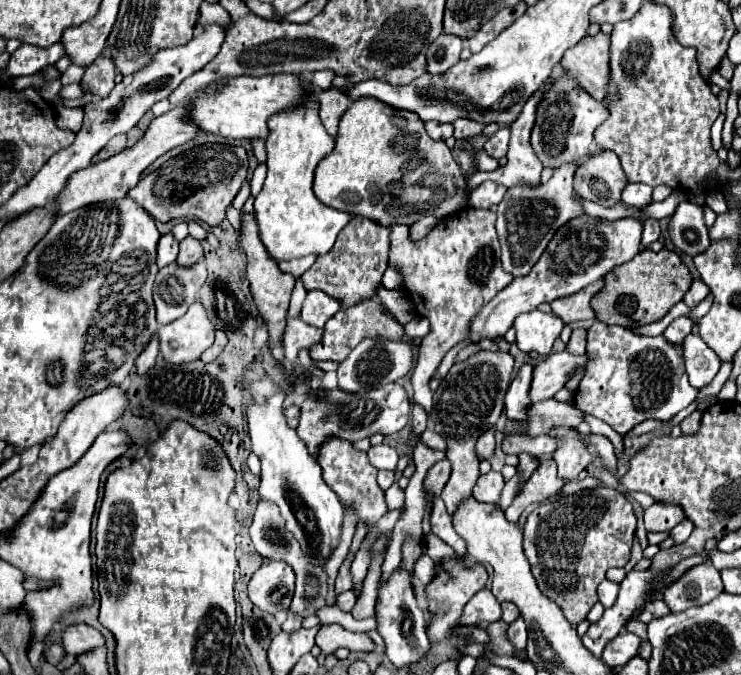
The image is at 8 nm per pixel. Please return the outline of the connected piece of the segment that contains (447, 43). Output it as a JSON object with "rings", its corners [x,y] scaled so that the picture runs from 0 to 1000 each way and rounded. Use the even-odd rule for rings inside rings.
{"rings":[[[595,49],[584,67],[576,73],[576,102],[579,108],[601,108],[606,99],[611,99],[619,90],[625,73],[625,58],[617,52]]]}

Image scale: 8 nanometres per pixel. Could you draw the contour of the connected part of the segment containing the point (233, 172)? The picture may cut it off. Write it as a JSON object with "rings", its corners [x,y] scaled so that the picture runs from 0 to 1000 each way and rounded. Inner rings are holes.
{"rings":[[[279,212],[228,236],[212,253],[196,259],[188,274],[174,283],[174,292],[212,327],[225,330],[233,324],[263,321],[287,336],[304,324],[304,310],[331,271],[333,253],[336,230],[328,218]]]}

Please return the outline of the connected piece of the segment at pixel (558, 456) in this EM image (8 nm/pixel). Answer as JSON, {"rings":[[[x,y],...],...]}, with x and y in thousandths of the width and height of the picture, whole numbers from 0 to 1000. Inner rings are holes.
{"rings":[[[749,633],[741,644],[746,647],[760,647],[754,656],[746,680],[752,683],[754,692],[754,707],[760,713],[776,713],[779,704],[798,686],[800,674],[792,668],[789,659],[779,653],[776,636],[773,633]]]}

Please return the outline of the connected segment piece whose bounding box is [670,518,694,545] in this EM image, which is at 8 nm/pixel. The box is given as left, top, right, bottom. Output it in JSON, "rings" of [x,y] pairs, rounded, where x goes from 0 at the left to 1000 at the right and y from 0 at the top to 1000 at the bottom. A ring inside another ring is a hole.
{"rings":[[[924,767],[912,781],[904,787],[904,796],[908,797],[911,806],[923,804],[933,793],[937,778],[930,769]]]}

